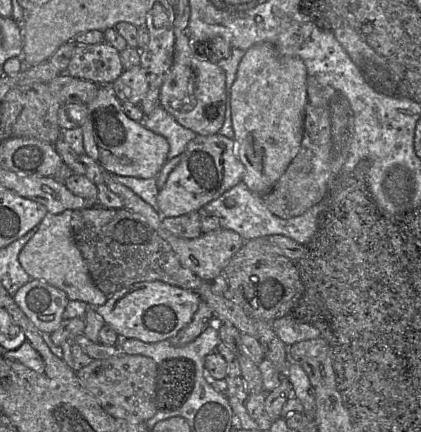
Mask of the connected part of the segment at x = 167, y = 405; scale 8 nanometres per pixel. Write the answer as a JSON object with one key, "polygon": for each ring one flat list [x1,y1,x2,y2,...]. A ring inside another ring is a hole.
{"polygon":[[169,358,158,364,155,379,157,409,172,412,181,408,195,386,195,365,186,358]]}

